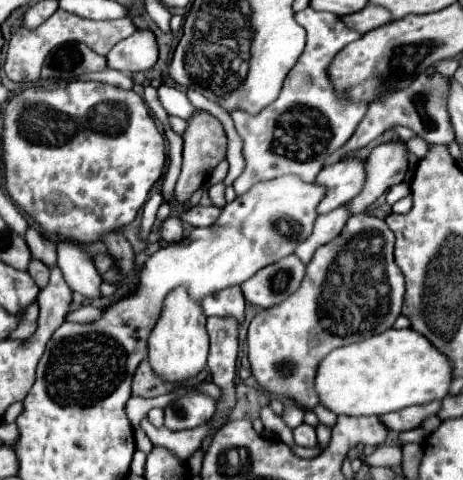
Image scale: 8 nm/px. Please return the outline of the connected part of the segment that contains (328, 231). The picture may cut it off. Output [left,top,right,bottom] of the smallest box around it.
[294,207,350,263]

